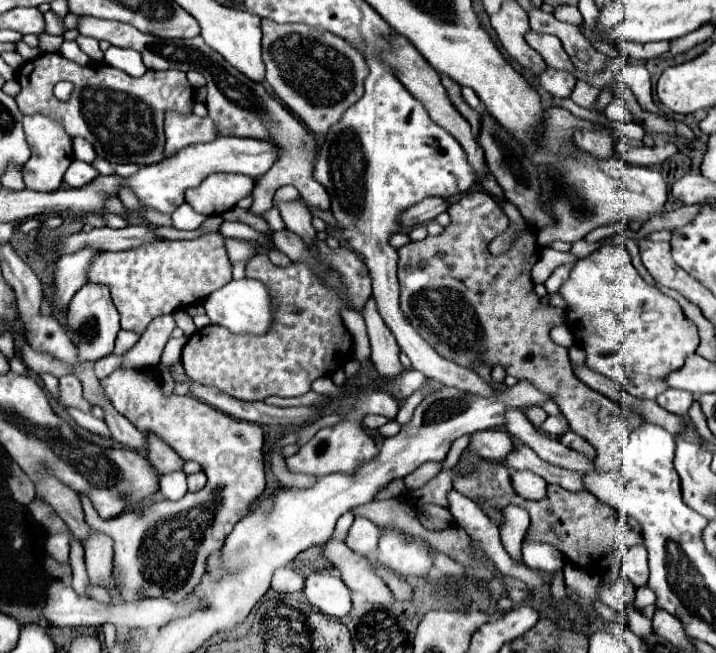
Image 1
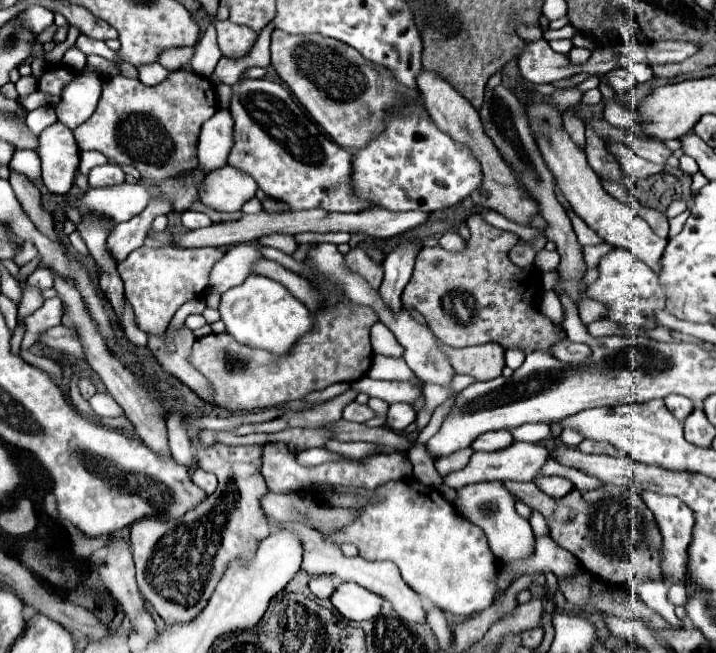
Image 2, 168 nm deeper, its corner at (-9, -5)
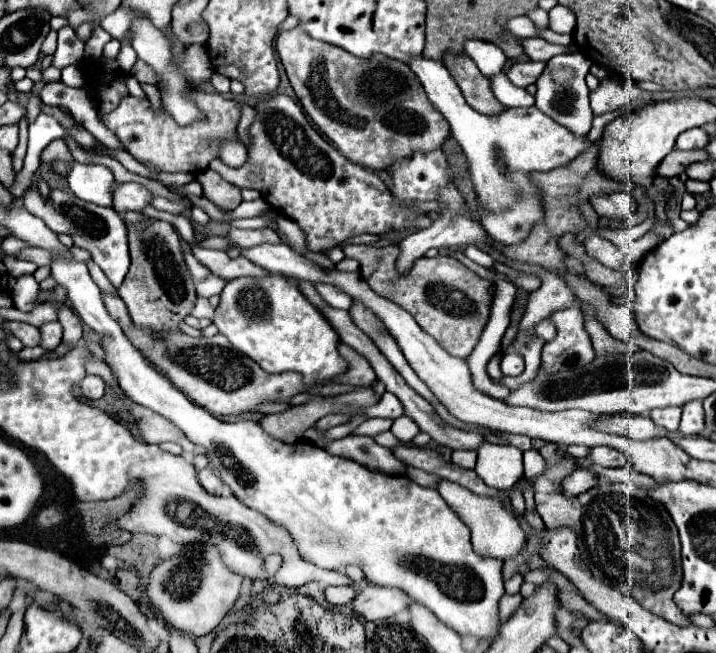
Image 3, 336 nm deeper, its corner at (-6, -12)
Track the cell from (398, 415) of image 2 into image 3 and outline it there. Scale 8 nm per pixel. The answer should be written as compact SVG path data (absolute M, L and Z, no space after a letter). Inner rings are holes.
M401 416L401 418L393 420L391 432L399 442L411 442L413 436L419 432L419 426L409 416Z

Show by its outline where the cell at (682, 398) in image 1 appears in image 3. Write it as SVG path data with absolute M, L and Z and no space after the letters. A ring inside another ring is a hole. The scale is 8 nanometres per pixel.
M671 406L671 408L657 408L651 412L651 420L657 426L667 428L669 432L675 432L679 428L679 420L681 420L681 408Z

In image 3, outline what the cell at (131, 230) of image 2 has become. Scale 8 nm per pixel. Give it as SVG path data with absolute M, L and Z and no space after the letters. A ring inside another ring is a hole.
M187 90L191 98L203 112L201 120L195 120L187 126L175 124L173 116L161 106L155 110L149 98L135 98L131 94L119 100L107 116L101 116L101 122L115 132L123 148L139 162L149 162L161 172L199 172L207 170L207 164L217 156L217 142L221 138L231 138L239 122L239 108L235 100L229 100L217 92L205 90Z

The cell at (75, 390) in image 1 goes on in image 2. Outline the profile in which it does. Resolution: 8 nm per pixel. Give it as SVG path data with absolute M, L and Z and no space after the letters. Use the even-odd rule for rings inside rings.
M86 375L86 377L80 379L80 391L82 391L82 397L84 397L84 399L90 399L90 397L98 391L98 387L96 387L94 379Z

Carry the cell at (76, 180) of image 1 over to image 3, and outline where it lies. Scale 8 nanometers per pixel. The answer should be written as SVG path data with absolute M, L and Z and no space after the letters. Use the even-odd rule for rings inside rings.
M123 182L115 184L113 188L113 210L115 212L125 212L125 210L139 210L149 204L151 194L147 188L135 182Z

